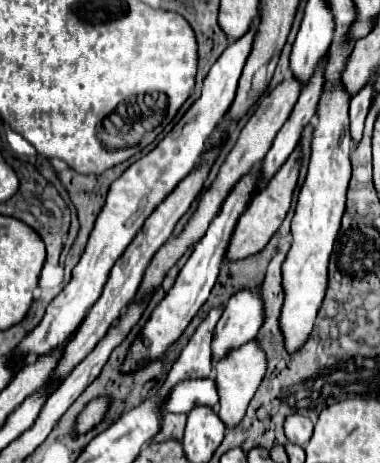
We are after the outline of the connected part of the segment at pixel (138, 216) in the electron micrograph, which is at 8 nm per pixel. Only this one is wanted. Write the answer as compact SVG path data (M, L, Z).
M254 26L248 30L248 34L244 34L236 42L232 42L222 52L222 56L216 60L216 64L210 68L210 74L204 80L202 96L184 114L182 124L180 124L182 126L180 134L166 136L150 154L136 160L118 180L112 182L106 202L102 206L102 212L98 214L94 230L88 238L86 250L84 250L80 262L76 264L76 268L72 270L70 284L50 302L42 322L28 334L28 338L24 338L24 342L20 342L16 346L16 352L24 352L26 356L28 354L46 354L46 352L62 346L70 338L70 334L80 326L80 322L84 320L84 314L88 314L88 310L100 298L104 282L108 280L108 272L114 266L114 262L120 258L120 254L132 242L132 238L136 236L136 232L144 224L144 220L152 214L152 210L178 186L178 182L182 178L186 178L190 174L190 170L196 166L196 162L204 154L206 140L210 138L210 134L216 130L216 126L228 114L228 110L234 102L234 96L236 96L238 78L242 74L244 62L250 54L250 48L252 48L252 38L254 38Z

